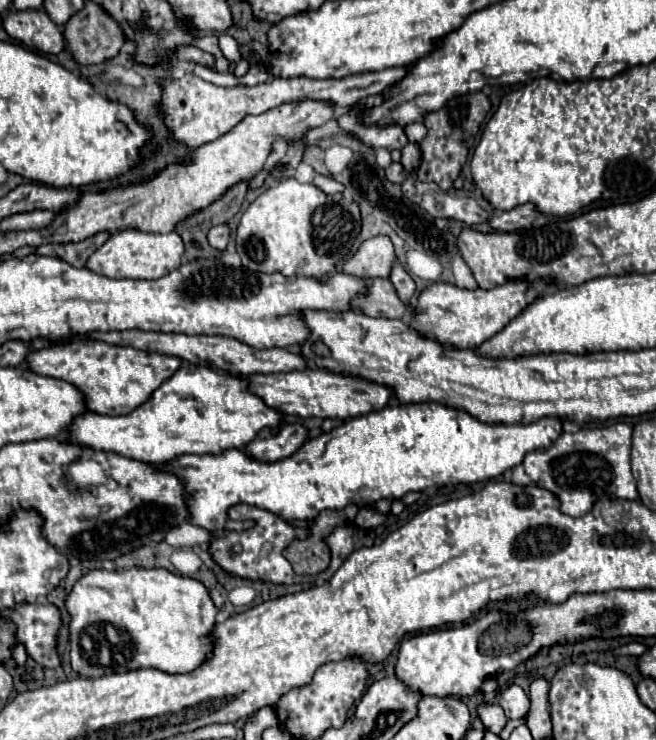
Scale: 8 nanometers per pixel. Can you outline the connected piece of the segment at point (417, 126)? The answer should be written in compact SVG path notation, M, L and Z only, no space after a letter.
M415 122L415 124L407 124L405 126L405 134L411 142L419 144L423 138L425 138L425 126L421 122Z

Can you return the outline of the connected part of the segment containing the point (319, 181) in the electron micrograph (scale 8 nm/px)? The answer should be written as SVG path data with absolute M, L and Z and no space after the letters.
M315 174L313 184L315 184L317 188L321 188L325 194L337 194L337 192L343 192L343 184L341 184L341 182L337 182L337 180L335 180L335 178L331 178L331 176Z

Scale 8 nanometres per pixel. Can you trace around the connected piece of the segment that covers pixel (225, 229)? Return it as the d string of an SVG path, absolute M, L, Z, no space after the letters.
M221 224L221 226L213 226L213 230L209 230L209 244L217 250L225 250L227 242L229 242L229 224Z

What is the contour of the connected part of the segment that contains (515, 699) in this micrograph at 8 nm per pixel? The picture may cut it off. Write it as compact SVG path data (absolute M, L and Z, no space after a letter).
M511 684L499 694L499 704L509 720L517 720L529 712L529 698L521 686Z

